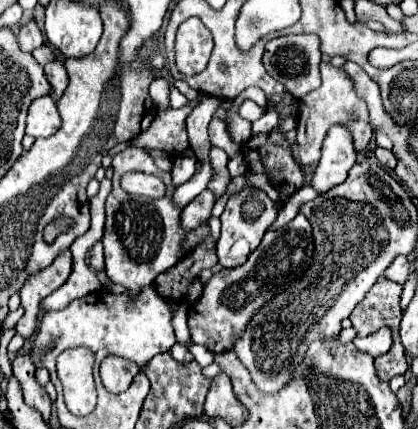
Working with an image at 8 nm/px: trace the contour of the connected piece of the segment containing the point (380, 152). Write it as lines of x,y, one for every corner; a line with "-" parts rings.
377,148
377,150
375,150
375,156
377,156
377,160
381,162
381,166
385,166
387,170
395,170
397,158
393,156
393,152
391,152
391,150
385,150
385,148

